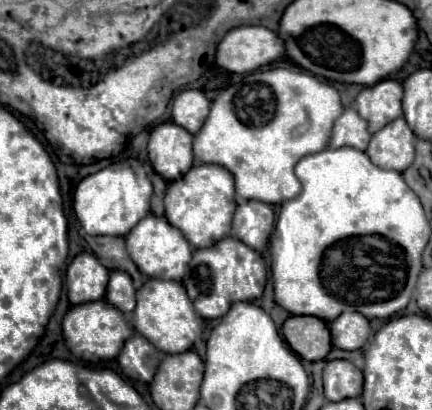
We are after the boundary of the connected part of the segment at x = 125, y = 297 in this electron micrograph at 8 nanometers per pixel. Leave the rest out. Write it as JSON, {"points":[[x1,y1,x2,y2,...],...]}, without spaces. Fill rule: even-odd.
{"points":[[110,271,105,299,115,305,121,313,131,313,135,309,135,287,125,271]]}

